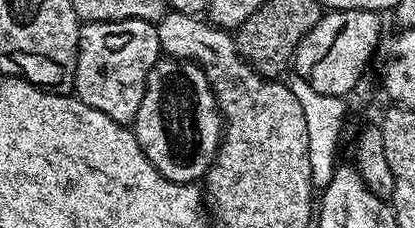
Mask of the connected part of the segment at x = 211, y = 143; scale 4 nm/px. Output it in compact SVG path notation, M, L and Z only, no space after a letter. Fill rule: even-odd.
M163 57L148 72L144 100L140 100L140 112L134 117L132 129L144 156L167 180L194 184L205 179L215 156L218 155L224 123L218 111L218 101L214 98L203 70L193 62L180 62Z

